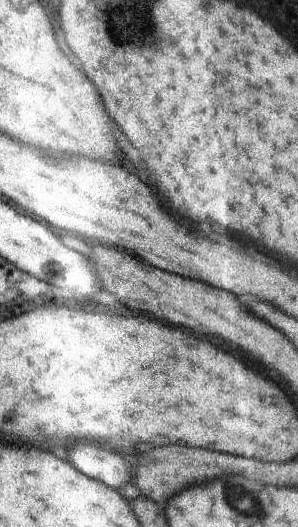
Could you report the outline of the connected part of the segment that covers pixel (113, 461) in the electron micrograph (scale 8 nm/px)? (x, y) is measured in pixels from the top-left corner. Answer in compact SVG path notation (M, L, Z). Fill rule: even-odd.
M73 443L67 449L67 461L84 476L118 490L129 483L133 472L120 453L95 447L91 443Z

